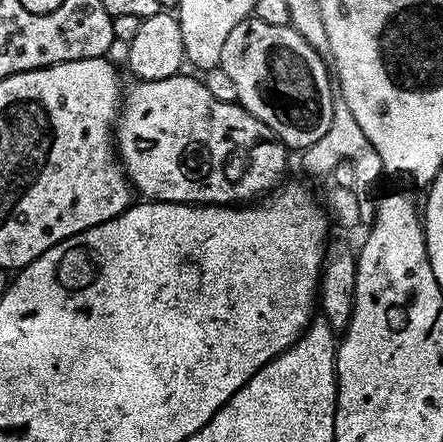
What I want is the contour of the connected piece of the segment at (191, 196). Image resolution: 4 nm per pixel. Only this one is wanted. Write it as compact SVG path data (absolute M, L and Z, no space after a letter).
M180 72L169 79L137 80L133 84L123 98L123 113L115 127L115 145L125 174L142 199L231 206L248 203L272 191L282 181L287 155L285 143L237 102L215 100L200 77L192 78L187 72Z

